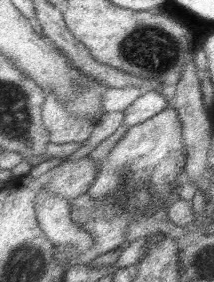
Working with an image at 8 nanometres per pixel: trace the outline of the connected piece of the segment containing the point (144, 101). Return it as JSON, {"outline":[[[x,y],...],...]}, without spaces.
{"outline":[[[146,92],[142,96],[138,96],[126,110],[124,110],[124,118],[122,118],[122,126],[132,128],[148,118],[152,118],[154,114],[166,110],[168,106],[172,106],[172,102],[168,98],[164,98],[160,92]]]}

